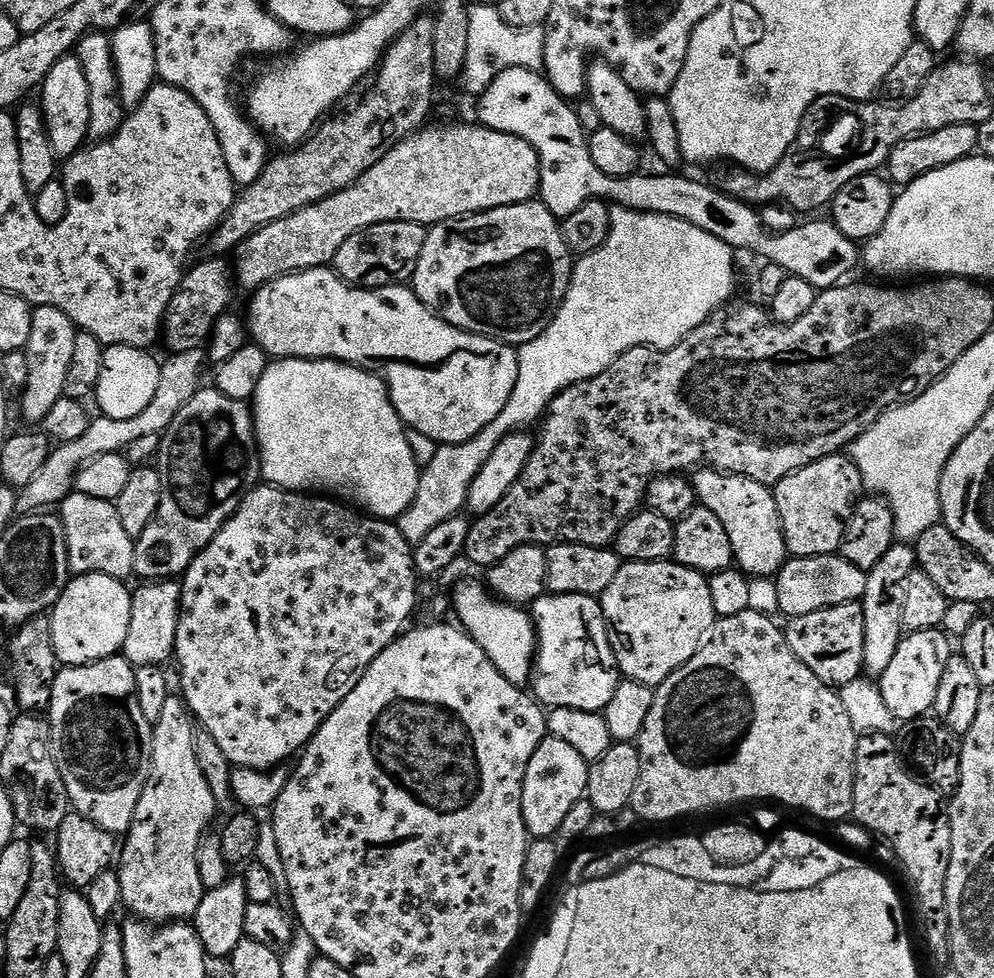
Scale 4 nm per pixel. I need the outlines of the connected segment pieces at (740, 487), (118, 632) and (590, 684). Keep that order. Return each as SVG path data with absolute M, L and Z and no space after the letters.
M707 466L695 469L690 479L697 501L714 514L718 514L722 526L726 526L735 567L752 578L775 577L786 563L786 549L773 489L745 476L734 476Z
M86 574L69 579L62 598L52 607L52 633L57 661L64 666L93 664L107 656L115 656L123 649L126 642L126 630L130 630L130 606L132 592L123 580L115 580L106 574Z
M561 592L545 594L532 601L530 615L532 623L536 625L536 655L530 681L535 699L548 710L569 708L603 713L610 698L614 698L614 690L620 685L622 677L619 668L616 667L614 650L608 637L610 629L604 620L604 611L599 599L594 596Z

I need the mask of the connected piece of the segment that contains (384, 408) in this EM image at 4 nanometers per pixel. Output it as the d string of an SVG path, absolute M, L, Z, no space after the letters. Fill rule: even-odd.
M280 358L275 362L269 363L266 374L262 374L262 382L258 382L258 390L256 391L251 409L252 419L256 421L256 447L260 449L260 475L271 487L285 488L287 492L323 494L325 497L335 498L337 501L343 502L349 506L355 506L357 509L363 510L367 515L375 516L377 520L390 520L393 522L399 521L400 515L407 510L410 506L410 502L414 502L414 498L418 494L418 482L420 481L422 466L414 458L414 450L410 450L406 426L401 422L400 415L394 410L392 399L388 393L388 387L385 386L382 377L377 376L375 372L367 372L365 368L356 368L353 364L341 364L338 360L289 360L287 358Z

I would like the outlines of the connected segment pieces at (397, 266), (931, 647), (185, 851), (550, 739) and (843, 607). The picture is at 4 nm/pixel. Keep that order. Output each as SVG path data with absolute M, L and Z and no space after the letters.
M382 222L346 238L338 249L334 270L355 288L385 288L391 284L407 285L418 266L428 228L414 222Z
M937 628L912 632L901 639L893 661L878 678L882 698L898 722L921 719L931 711L946 663L954 654L950 643L948 634Z
M176 694L169 695L158 722L152 725L150 774L118 852L123 907L128 907L135 919L157 926L191 921L206 891L198 874L196 851L218 809L202 770L198 770L198 758L194 758L196 733L187 706Z
M550 735L544 737L538 750L534 750L534 758L530 758L530 766L526 766L522 786L522 814L529 837L552 838L559 833L562 818L566 818L574 802L585 799L589 767L589 761L584 760L574 746Z
M860 602L839 604L814 614L802 614L791 617L784 628L784 637L788 639L790 650L803 662L817 678L829 688L842 689L850 682L861 679L864 672L866 654L866 618L864 605Z

